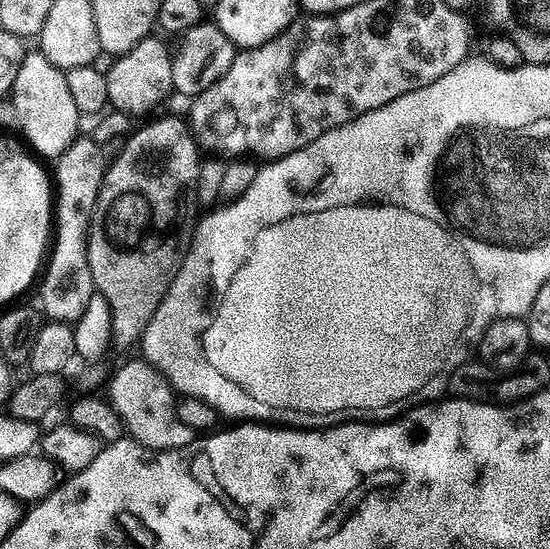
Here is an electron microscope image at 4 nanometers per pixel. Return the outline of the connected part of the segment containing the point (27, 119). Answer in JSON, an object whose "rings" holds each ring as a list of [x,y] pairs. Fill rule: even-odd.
{"rings":[[[32,50],[25,55],[22,66],[18,66],[18,78],[14,78],[10,103],[14,110],[18,110],[19,131],[24,132],[27,147],[40,158],[59,158],[78,138],[76,131],[80,128],[82,114],[78,106],[74,106],[64,74],[65,69],[54,66],[54,62],[46,59],[39,50]]]}

